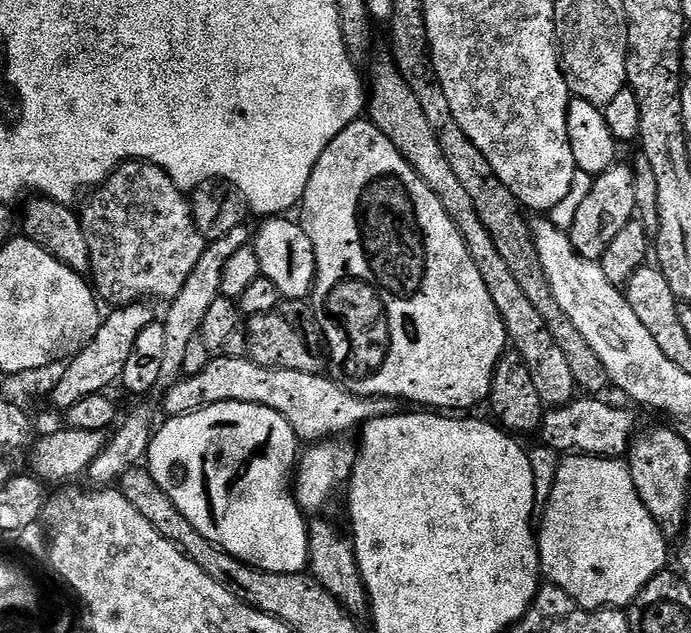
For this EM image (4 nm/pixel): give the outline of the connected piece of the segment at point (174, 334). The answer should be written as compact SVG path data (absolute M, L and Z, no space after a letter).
M247 223L230 230L222 238L211 241L205 247L202 258L198 258L198 264L188 278L182 290L167 305L168 313L162 317L162 323L166 330L166 346L162 350L162 374L160 384L167 386L175 384L182 376L182 361L186 355L187 344L197 339L200 335L202 317L205 316L207 308L214 302L214 298L220 296L220 279L222 278L222 266L230 260L235 251L244 248L250 240L250 228Z

